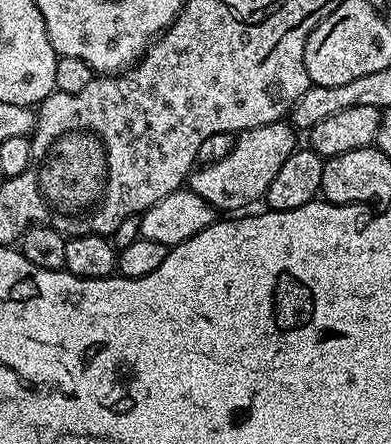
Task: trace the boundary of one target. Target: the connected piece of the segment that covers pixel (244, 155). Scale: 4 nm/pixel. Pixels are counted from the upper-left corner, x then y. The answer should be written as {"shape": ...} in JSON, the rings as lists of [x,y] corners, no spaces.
{"shape":[[[285,120],[240,131],[233,139],[232,149],[218,162],[201,164],[194,169],[187,179],[188,189],[203,196],[203,200],[207,200],[214,211],[244,211],[241,210],[244,206],[249,206],[252,202],[260,203],[264,199],[267,188],[271,188],[271,180],[275,180],[287,156],[299,149],[297,137],[298,131]]]}

